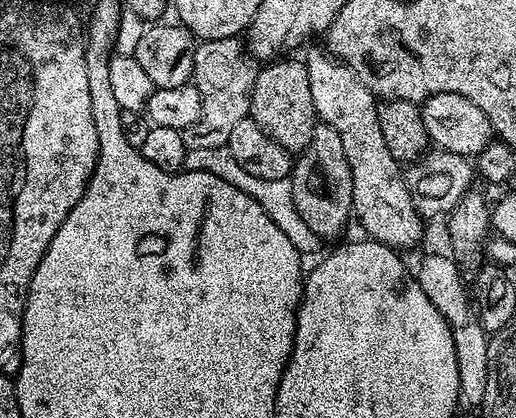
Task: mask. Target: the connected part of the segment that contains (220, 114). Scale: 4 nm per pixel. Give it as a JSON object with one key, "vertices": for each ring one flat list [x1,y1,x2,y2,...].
{"vertices":[[239,37,206,40,197,45,192,83,199,92,201,115,196,122,182,130,183,142,186,143,188,150,227,147,231,131,235,129,235,125,249,117,251,94,259,69,256,58,249,56,247,45]]}

